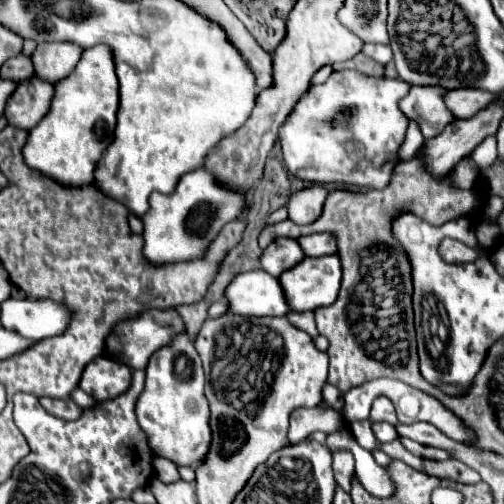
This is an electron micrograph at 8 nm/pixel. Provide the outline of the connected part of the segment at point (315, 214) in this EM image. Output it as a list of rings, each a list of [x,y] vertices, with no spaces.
[[[311,186],[311,188],[303,188],[303,190],[293,192],[287,202],[289,218],[299,224],[315,222],[321,216],[327,194],[329,192],[323,186]]]

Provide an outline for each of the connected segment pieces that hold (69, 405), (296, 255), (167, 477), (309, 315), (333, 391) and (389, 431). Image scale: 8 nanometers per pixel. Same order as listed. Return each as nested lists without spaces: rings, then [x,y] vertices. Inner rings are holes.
[[[41,398],[39,402],[49,414],[63,420],[77,420],[83,412],[71,398]]]
[[[275,238],[261,254],[259,264],[265,272],[273,274],[275,278],[289,270],[291,266],[295,266],[297,262],[301,262],[305,258],[305,254],[301,254],[301,248],[297,246],[295,240],[291,238]]]
[[[155,458],[155,470],[157,470],[157,478],[165,484],[179,480],[177,466],[173,466],[173,462],[167,458]]]
[[[289,312],[289,314],[287,314],[287,320],[289,320],[293,326],[301,328],[303,332],[307,332],[311,338],[317,338],[317,336],[319,336],[319,332],[317,332],[317,328],[315,328],[315,316],[313,316],[313,312],[301,312],[301,314]]]
[[[325,384],[325,390],[323,390],[323,400],[325,400],[325,402],[333,408],[333,410],[341,412],[341,408],[343,408],[343,396],[341,396],[341,392],[339,392],[335,386]]]
[[[387,422],[373,424],[373,432],[377,434],[377,440],[379,442],[391,442],[391,440],[395,440],[399,436],[397,434],[397,428],[393,424],[387,424]]]

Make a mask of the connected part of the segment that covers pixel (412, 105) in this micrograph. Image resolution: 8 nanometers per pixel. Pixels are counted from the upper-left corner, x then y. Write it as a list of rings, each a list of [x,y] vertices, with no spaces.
[[[411,86],[411,92],[399,102],[407,118],[421,124],[423,136],[433,138],[455,120],[453,112],[445,106],[447,90],[441,86]]]

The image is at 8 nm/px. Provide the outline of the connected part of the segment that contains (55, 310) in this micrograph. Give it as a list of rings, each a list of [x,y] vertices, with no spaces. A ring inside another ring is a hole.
[[[9,298],[1,310],[1,326],[27,340],[41,340],[61,334],[67,328],[69,310],[51,300]]]

